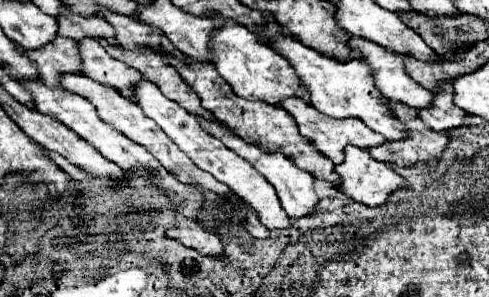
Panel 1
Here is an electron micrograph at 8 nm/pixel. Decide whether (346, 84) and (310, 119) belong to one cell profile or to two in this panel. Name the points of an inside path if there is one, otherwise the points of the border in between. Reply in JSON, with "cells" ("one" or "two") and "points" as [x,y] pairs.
{"cells":"two","points":[[310,104],[317,111],[332,118],[360,119],[360,122],[365,123],[371,131],[383,135],[386,141]]}

